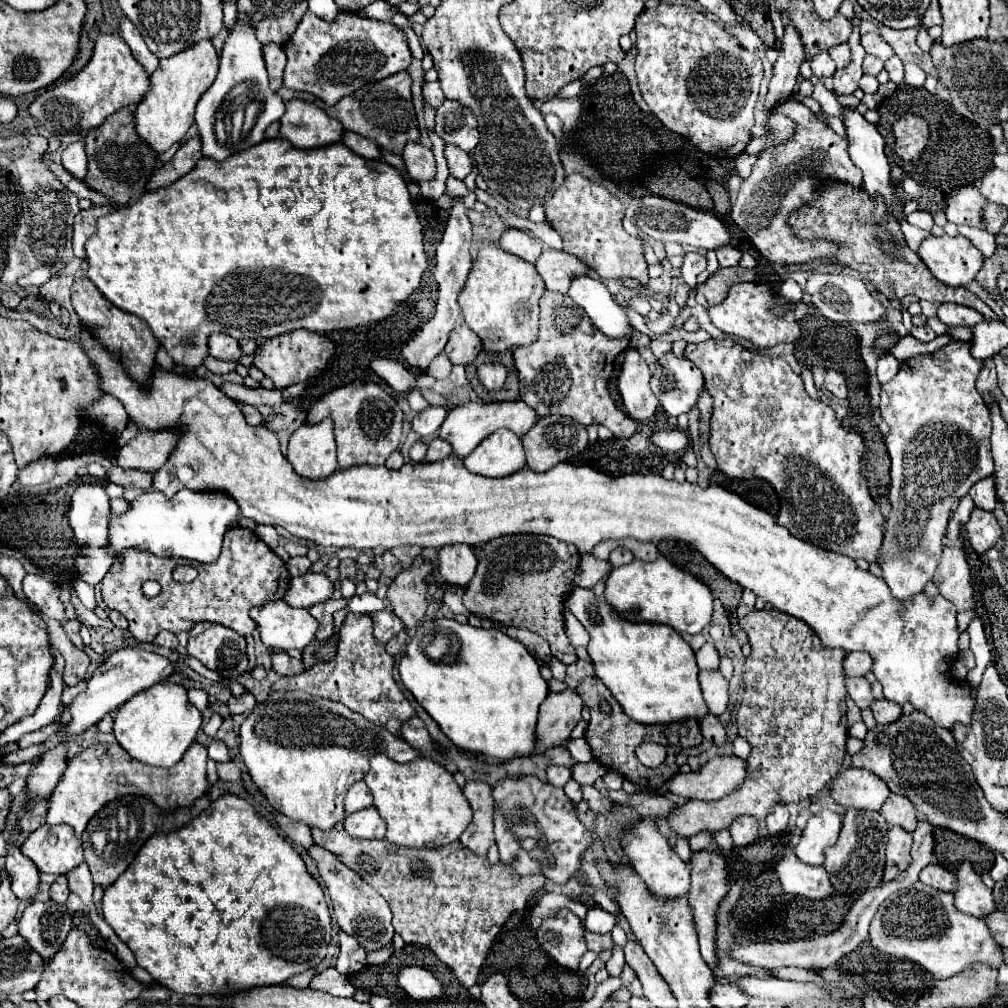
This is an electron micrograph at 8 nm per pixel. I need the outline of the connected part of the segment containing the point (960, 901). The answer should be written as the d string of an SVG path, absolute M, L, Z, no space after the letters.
M968 861L958 865L956 879L958 879L958 887L954 891L954 903L958 911L974 917L984 917L996 911L992 891L982 883L982 879Z

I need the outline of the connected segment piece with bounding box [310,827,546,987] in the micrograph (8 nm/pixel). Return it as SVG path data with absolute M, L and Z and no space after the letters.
M310 827L316 845L334 853L346 867L356 871L368 885L372 885L390 905L396 933L406 943L418 943L434 951L446 963L464 987L478 981L488 949L512 917L512 913L526 907L528 893L544 885L544 875L512 875L504 863L490 865L488 857L480 857L460 841L436 849L406 849L394 843L354 839L346 831L320 831Z

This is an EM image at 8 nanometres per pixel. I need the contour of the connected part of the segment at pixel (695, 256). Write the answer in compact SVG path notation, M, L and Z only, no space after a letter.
M686 253L684 265L682 265L684 281L696 281L696 275L704 269L706 269L706 259L700 253Z

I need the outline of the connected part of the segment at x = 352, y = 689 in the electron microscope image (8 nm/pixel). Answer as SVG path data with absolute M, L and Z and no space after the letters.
M348 613L340 629L340 647L338 647L336 659L330 663L312 665L302 675L282 677L272 685L272 689L274 691L300 689L310 695L342 703L352 711L364 715L368 721L386 727L394 735L400 735L402 723L416 713L408 703L408 699L404 697L404 693L400 691L400 687L396 685L392 677L392 665L394 665L394 659L386 653L384 645L376 643L372 637L372 619L368 615Z

